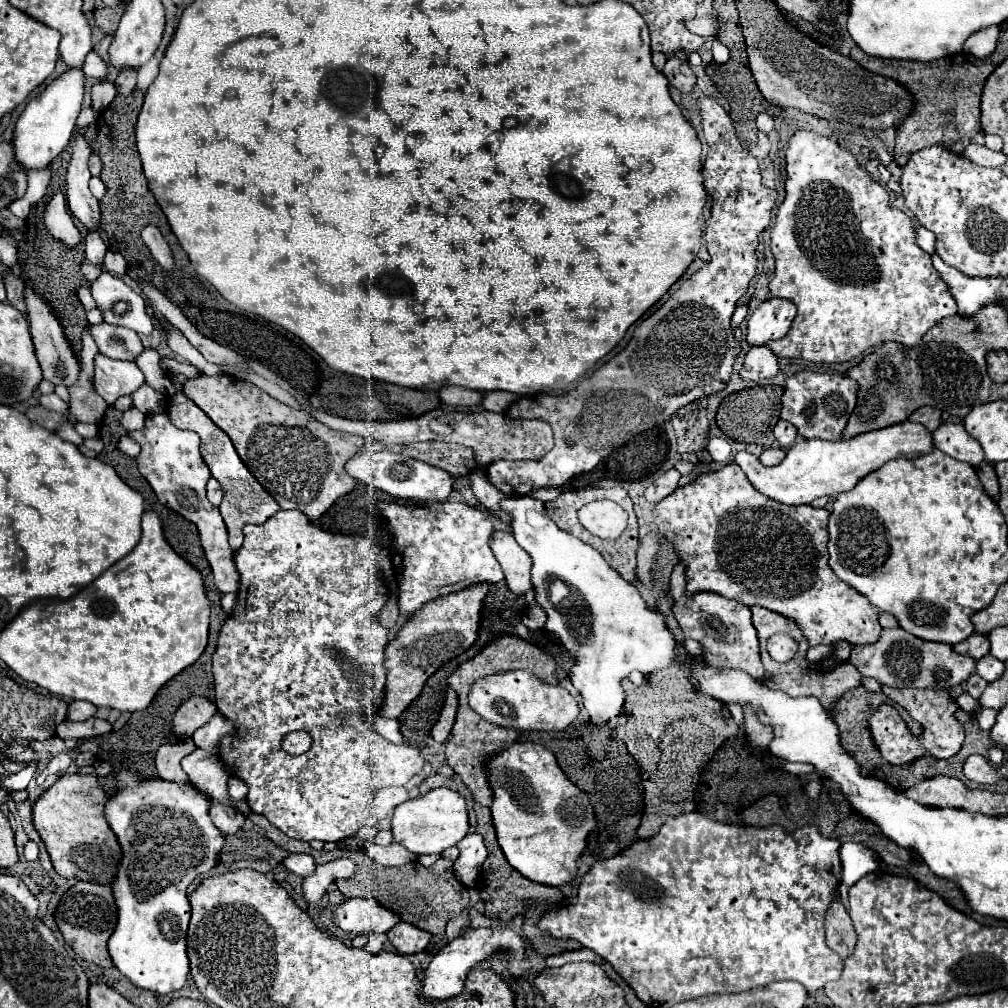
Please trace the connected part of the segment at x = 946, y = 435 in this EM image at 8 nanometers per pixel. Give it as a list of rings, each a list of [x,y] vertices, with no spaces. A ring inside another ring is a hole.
[[[943,422],[933,432],[933,438],[935,438],[935,448],[939,448],[941,452],[949,454],[955,460],[967,462],[971,466],[977,466],[985,460],[981,444],[963,428],[963,424]]]

